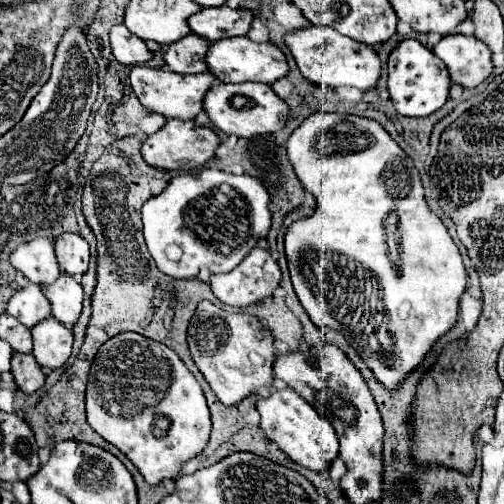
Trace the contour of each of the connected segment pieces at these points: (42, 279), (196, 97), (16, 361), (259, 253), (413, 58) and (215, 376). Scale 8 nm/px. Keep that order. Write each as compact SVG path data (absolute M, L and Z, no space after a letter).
M35 238L19 244L11 252L11 266L35 284L51 284L59 278L59 264L53 252L53 244L47 238Z
M133 66L129 78L131 78L131 88L135 96L149 112L161 114L165 118L179 118L179 120L193 120L203 110L201 100L215 82L215 76L211 72L183 76L171 70L163 70L163 68L155 70L149 66Z
M15 352L11 358L11 372L19 390L23 390L25 394L33 394L45 384L45 374L41 372L41 366L35 362L33 354Z
M253 248L237 268L233 268L227 274L213 274L209 284L211 284L213 294L221 302L241 308L247 304L257 304L267 296L273 296L273 290L279 286L279 282L281 282L281 270L279 270L277 262L271 258L271 254L263 248Z
M407 38L391 50L387 62L387 88L395 110L403 116L429 116L439 110L449 96L449 72L441 58L427 50L419 40Z
M201 300L191 318L187 340L197 368L225 406L241 402L261 386L271 386L277 350L273 348L271 332L255 316L223 310L209 300Z

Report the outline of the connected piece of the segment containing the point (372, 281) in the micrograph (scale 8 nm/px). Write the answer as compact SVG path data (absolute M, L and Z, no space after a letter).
M313 112L289 136L285 150L303 188L315 196L313 214L295 220L285 234L285 254L297 298L321 330L335 328L347 336L375 378L395 388L423 362L433 342L457 322L459 296L467 286L459 248L429 208L413 160L377 120Z

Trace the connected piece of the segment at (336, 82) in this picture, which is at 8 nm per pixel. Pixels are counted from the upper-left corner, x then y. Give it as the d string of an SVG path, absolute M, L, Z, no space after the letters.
M309 24L307 28L299 28L295 32L285 34L285 44L291 50L299 72L303 74L303 78L323 84L323 86L355 86L359 90L369 90L375 88L379 76L381 76L381 62L377 52L371 46L359 44L353 38L341 36L335 28L329 26L315 26Z

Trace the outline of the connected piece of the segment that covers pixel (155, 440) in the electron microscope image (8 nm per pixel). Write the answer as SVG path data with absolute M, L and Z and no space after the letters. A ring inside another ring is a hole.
M121 332L101 346L87 382L87 422L117 446L149 484L175 478L185 460L201 454L211 430L205 396L183 360L169 346L137 332ZM117 402L129 406L109 408Z

